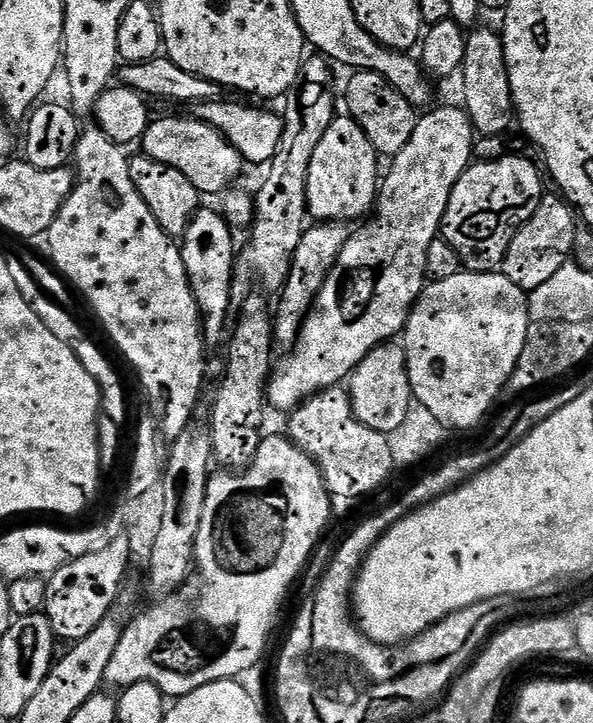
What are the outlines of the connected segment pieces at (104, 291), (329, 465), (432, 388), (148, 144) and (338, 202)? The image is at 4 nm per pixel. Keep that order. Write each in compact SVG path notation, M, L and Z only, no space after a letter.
M98 126L86 127L79 133L74 155L78 173L76 185L48 227L48 252L56 268L88 299L94 315L100 319L112 344L128 359L128 364L140 375L140 384L152 392L164 392L168 401L162 413L165 437L182 435L192 420L192 411L204 388L204 326L198 302L182 262L181 245L158 226L158 218L150 214L150 206L142 202L134 178L130 178L130 156L121 145L108 139Z
M343 387L317 392L295 409L287 420L288 439L320 467L324 485L333 497L356 500L382 487L388 475L394 472L387 435L370 430L370 426L358 422L352 409L352 400Z
M462 270L454 278L432 280L420 295L408 325L402 333L402 347L408 359L408 377L415 403L426 406L434 418L448 425L449 429L472 428L492 408L492 403L508 387L508 379L522 358L530 317L526 293L514 286L503 271L469 272Z
M164 116L161 120L153 119L144 131L142 141L143 155L149 156L154 162L162 162L166 166L174 166L194 182L201 194L217 192L223 194L237 183L240 171L246 168L246 162L226 142L218 130L214 130L206 122L188 116Z
M347 114L337 115L336 119L330 122L330 130L322 134L322 142L318 142L318 150L314 150L314 158L310 160L310 174L306 180L309 217L316 222L349 222L348 220L356 220L359 216L367 217L378 199L378 181L382 176L382 168L380 172L376 160L378 161L378 153L374 150L370 138L362 134L352 117Z

